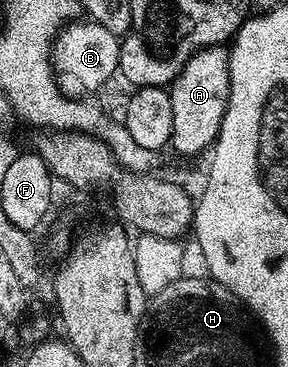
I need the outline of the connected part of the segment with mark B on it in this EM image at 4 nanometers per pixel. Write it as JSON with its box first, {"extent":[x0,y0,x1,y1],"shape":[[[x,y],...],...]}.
{"extent":[53,20,121,100],"shape":[[[92,20],[74,21],[65,27],[53,44],[53,65],[57,85],[62,87],[70,99],[81,100],[92,90],[97,90],[112,74],[118,73],[121,64],[121,44],[118,35],[107,32]]]}

